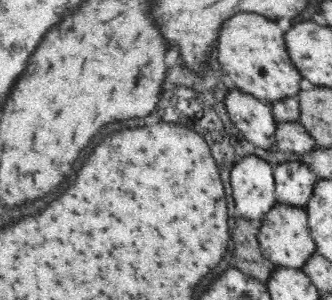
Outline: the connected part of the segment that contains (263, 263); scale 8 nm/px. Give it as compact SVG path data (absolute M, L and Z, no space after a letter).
M237 219L233 229L233 257L235 267L251 277L266 282L275 265L260 251L257 242L260 220Z

